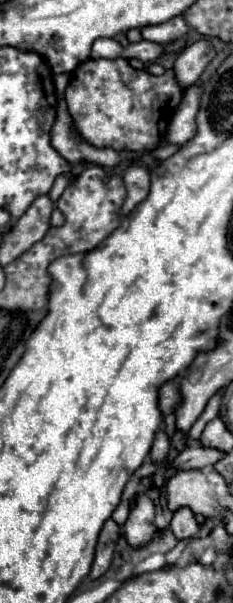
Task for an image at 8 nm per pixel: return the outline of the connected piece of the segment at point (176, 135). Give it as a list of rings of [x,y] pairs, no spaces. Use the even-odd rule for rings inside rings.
[[[189,86],[183,94],[183,100],[173,116],[173,120],[167,126],[165,140],[169,144],[185,144],[197,134],[197,112],[199,112],[199,100],[201,100],[201,88],[199,86]]]

